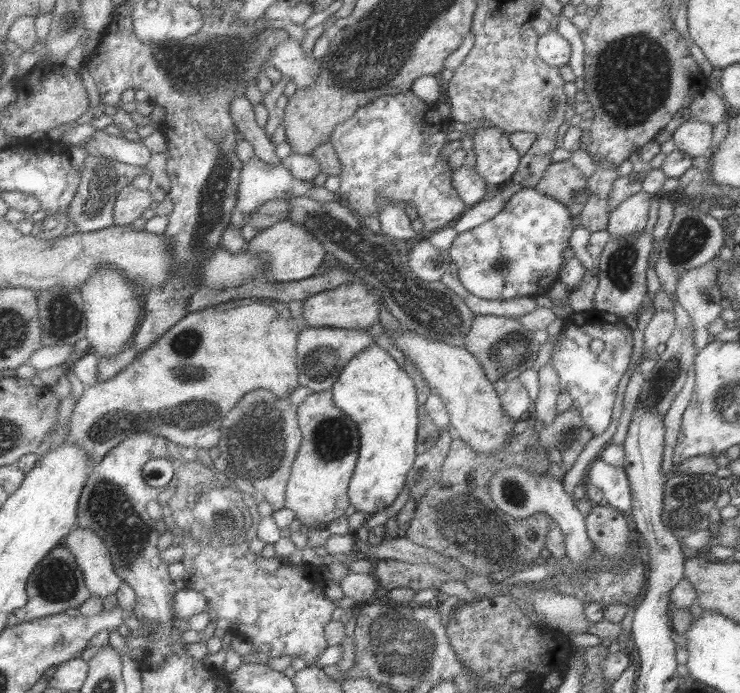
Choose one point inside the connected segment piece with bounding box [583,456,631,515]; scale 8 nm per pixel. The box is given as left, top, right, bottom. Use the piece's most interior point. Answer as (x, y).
(612, 481)

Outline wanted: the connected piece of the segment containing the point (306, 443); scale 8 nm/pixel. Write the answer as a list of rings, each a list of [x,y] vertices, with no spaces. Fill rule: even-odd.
[[[332,390],[307,396],[298,405],[298,422],[304,440],[288,484],[286,507],[296,513],[304,529],[326,529],[351,505],[350,484],[360,458],[362,435],[357,422],[335,405]]]

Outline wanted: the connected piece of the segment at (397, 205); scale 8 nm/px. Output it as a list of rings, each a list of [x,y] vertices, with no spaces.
[[[391,202],[389,206],[385,206],[382,212],[379,212],[378,218],[381,222],[381,232],[393,240],[406,241],[419,236],[401,202]]]

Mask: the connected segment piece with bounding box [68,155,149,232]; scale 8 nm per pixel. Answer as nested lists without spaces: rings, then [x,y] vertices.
[[[88,155],[84,159],[81,187],[69,208],[69,218],[75,224],[76,230],[91,232],[103,230],[115,225],[114,208],[119,193],[142,174],[149,174],[147,167],[125,164],[118,160],[107,159],[97,155]]]

